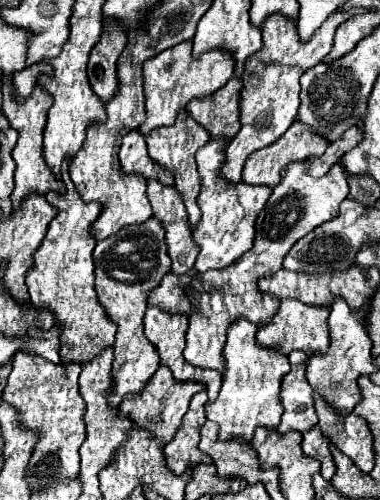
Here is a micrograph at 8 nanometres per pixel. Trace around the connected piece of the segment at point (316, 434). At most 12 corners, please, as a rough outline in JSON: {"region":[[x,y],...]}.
{"region":[[318,426],[306,430],[302,450],[331,481],[336,466]]}

